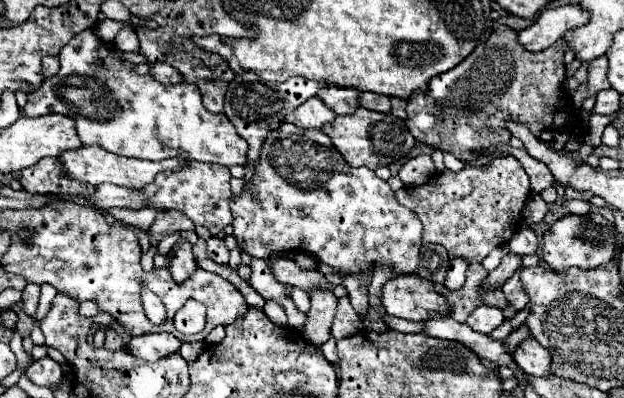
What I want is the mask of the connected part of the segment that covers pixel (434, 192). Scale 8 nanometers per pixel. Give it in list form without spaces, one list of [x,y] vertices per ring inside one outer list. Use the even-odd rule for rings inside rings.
[[[494,156],[492,162],[486,166],[466,164],[460,172],[444,170],[436,174],[428,184],[416,188],[400,188],[396,192],[396,198],[402,200],[402,204],[412,212],[416,212],[418,218],[422,220],[424,224],[422,244],[436,242],[448,250],[450,258],[462,256],[470,262],[482,262],[494,248],[508,244],[512,234],[516,232],[522,220],[522,210],[526,206],[526,200],[530,198],[530,178],[522,168],[520,160],[516,160],[514,156]]]

